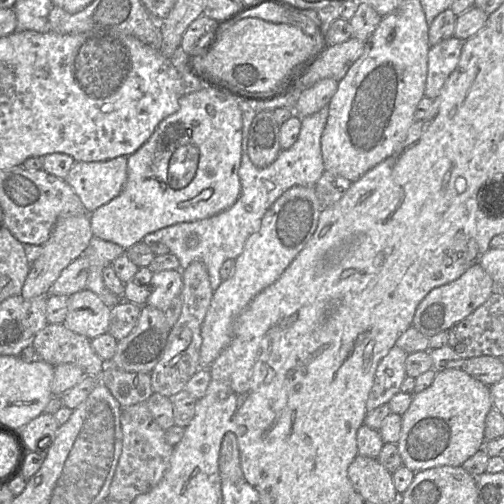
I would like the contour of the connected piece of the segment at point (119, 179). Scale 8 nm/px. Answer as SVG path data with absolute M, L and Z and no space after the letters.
M127 156L107 161L75 162L64 179L82 201L87 213L117 197L127 181Z

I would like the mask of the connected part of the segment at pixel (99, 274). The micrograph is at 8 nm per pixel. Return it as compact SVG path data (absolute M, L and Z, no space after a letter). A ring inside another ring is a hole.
M93 236L88 247L80 256L87 258L89 262L89 275L86 289L94 292L110 308L121 302L123 297L118 297L104 284L103 271L112 265L113 261L125 253L121 246Z

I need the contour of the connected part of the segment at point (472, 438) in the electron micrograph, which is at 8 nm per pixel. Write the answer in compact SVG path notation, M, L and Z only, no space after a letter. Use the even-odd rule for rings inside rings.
M462 368L438 371L429 387L413 393L412 402L402 415L401 435L397 442L402 463L414 472L443 465L461 466L485 441L485 418L493 407L490 386L472 377Z

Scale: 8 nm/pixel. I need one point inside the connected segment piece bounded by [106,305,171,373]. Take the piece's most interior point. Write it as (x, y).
(140, 351)

